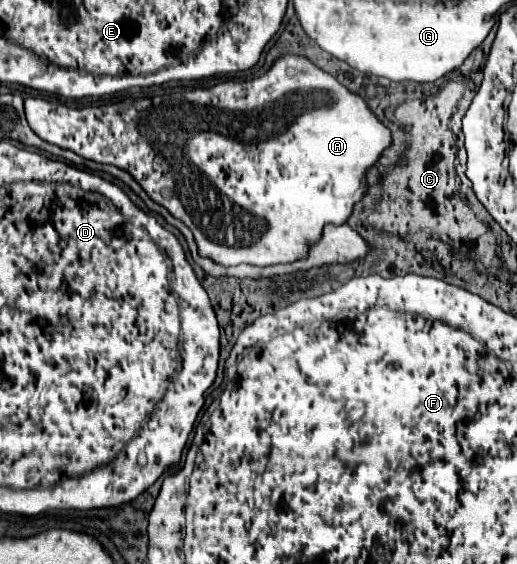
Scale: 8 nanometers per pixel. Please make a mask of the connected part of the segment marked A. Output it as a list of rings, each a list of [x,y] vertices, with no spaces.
[[[284,55],[280,57],[268,73],[264,73],[258,79],[252,81],[226,81],[218,83],[210,89],[194,89],[186,93],[172,93],[170,97],[152,97],[152,99],[124,99],[114,105],[85,106],[71,108],[62,103],[30,97],[24,101],[26,119],[32,127],[32,131],[62,149],[70,149],[78,153],[84,159],[96,161],[96,163],[110,163],[120,169],[126,169],[134,175],[134,179],[146,189],[146,193],[166,207],[174,217],[182,219],[190,231],[194,233],[194,239],[198,243],[198,253],[202,257],[210,257],[220,265],[274,265],[274,263],[292,263],[298,257],[306,257],[308,245],[316,243],[322,235],[322,227],[326,223],[346,223],[346,219],[352,213],[352,207],[366,191],[366,169],[372,167],[380,151],[384,151],[390,145],[390,131],[374,117],[374,113],[368,109],[364,99],[360,95],[350,93],[344,85],[340,85],[330,73],[324,73],[316,65],[312,65],[306,57],[298,55]]]

